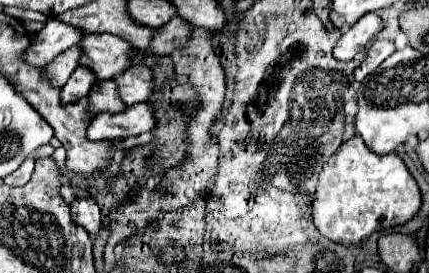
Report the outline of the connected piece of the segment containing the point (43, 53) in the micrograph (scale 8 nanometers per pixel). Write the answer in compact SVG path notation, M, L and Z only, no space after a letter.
M50 19L44 29L38 33L36 41L30 45L28 53L24 55L30 65L48 65L52 63L62 51L72 45L78 45L84 39L86 31L58 19Z

